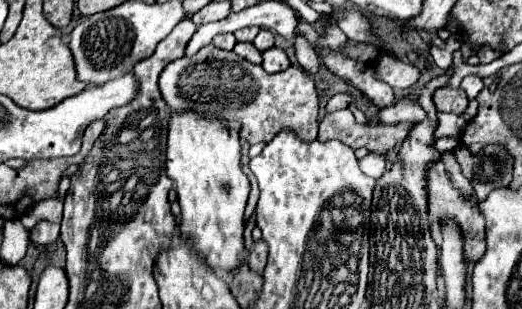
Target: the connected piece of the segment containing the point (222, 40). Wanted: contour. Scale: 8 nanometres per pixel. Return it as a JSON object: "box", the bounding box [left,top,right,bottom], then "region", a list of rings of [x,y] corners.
{"box":[213,33,237,51],"region":[[[223,33],[223,35],[217,35],[217,37],[215,37],[215,41],[213,41],[213,45],[215,45],[215,47],[225,49],[225,51],[231,51],[235,43],[237,43],[237,41],[235,41],[233,33]]]}

